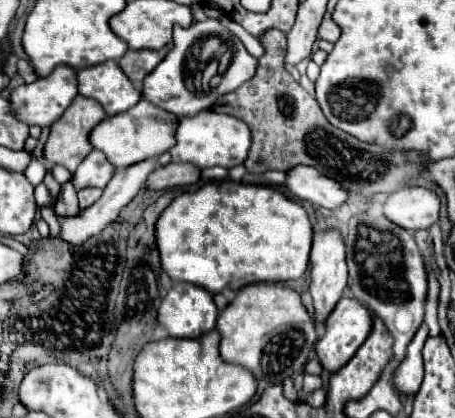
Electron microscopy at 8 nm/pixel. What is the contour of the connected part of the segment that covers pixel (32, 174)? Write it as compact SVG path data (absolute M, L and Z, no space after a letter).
M33 160L30 162L26 170L24 171L25 176L31 182L33 186L36 186L43 182L44 177L46 175L46 168L45 166L37 161Z

